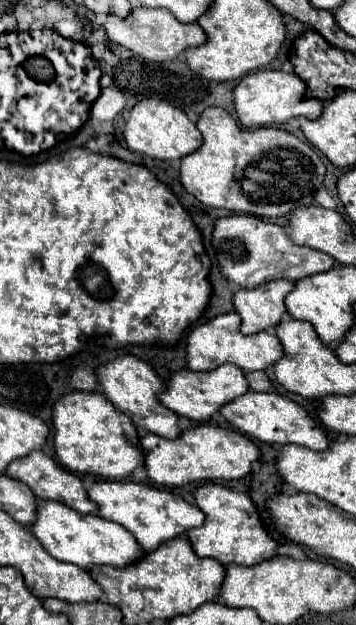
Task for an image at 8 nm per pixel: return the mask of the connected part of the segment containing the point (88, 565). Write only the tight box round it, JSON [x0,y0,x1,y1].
[30,501,144,569]

